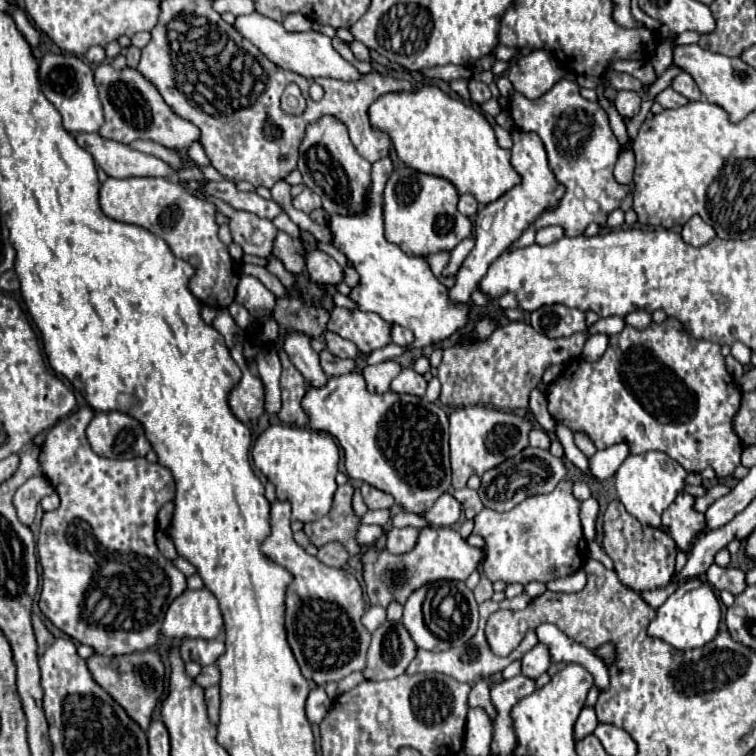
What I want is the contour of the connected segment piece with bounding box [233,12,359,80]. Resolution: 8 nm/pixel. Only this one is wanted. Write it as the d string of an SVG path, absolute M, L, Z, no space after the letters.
M251 12L245 16L237 16L235 30L241 32L243 38L247 38L253 46L257 46L271 62L285 70L293 70L305 78L337 78L337 80L357 80L359 72L355 66L351 66L345 58L341 58L335 48L331 46L331 38L319 34L319 32L287 32L281 22L271 20L259 12Z

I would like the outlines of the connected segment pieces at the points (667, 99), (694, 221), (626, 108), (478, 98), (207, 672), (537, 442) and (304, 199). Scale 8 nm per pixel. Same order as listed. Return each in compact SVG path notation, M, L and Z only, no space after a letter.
M665 88L663 92L659 92L655 96L655 102L659 102L663 108L679 108L679 106L687 104L689 100L685 96L681 96L679 92L675 92L673 88Z
M693 216L681 230L681 238L685 244L691 244L691 246L701 246L701 244L707 244L709 240L715 238L715 232L713 228L709 228L709 224L705 224L699 216Z
M623 90L617 94L615 98L615 108L621 116L629 116L633 118L639 110L641 110L641 96L637 92L631 90Z
M471 80L469 82L469 94L471 94L471 100L477 102L477 104L483 104L491 98L491 90L487 84L479 82L479 80Z
M209 664L209 666L203 666L203 670L201 670L201 674L195 678L195 682L197 682L201 688L209 688L209 686L219 684L219 678L221 678L221 674L217 672L217 666L215 666L215 664Z
M537 426L537 428L533 428L533 432L531 432L531 436L529 436L529 444L531 444L531 446L537 446L537 448L549 450L551 438L549 438L549 434L547 434L541 426Z
M303 188L303 192L293 200L293 206L297 210L303 210L305 214L309 214L309 212L321 208L321 198L315 192L311 192L309 188Z

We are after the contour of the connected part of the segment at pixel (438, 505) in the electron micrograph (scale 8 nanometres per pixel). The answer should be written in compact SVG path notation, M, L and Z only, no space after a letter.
M445 492L429 510L421 512L419 516L423 516L431 526L455 526L461 518L461 504L449 492Z

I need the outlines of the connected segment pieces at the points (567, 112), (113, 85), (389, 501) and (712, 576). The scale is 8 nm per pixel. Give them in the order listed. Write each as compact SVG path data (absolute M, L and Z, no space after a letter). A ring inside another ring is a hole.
M559 80L547 94L537 100L529 100L515 92L509 108L515 126L525 132L537 132L545 144L549 166L555 178L567 188L555 210L547 210L539 220L529 226L523 236L509 248L525 248L535 244L535 232L545 226L561 226L567 236L579 236L591 222L605 226L609 212L621 206L621 200L631 192L629 186L621 186L613 178L613 168L619 156L619 142L609 126L609 118L599 102L589 102L579 94L579 86L569 80Z
M99 64L95 70L95 86L99 90L101 102L103 102L103 114L105 114L105 124L99 128L99 134L103 138L129 144L139 138L149 138L153 142L163 144L169 150L175 150L179 156L187 158L183 150L197 140L199 132L197 126L189 124L187 120L181 120L159 96L159 92L149 84L137 70L133 68L123 68L115 70L111 64Z
M363 482L363 486L361 486L361 494L363 494L365 504L367 504L371 510L391 508L391 506L395 504L395 500L393 500L391 494L387 494L387 492L383 492L383 490L377 490L377 488L373 488L371 484L365 484L365 482Z
M712 564L706 574L708 579L713 581L713 583L710 584L712 584L715 589L721 590L721 588L729 588L731 594L739 594L739 592L743 592L743 588L747 586L747 584L743 584L743 582L745 582L745 574L743 574L739 568L723 568L716 564ZM735 576L741 578L741 582L739 582L737 586L735 586L735 580L733 580Z

